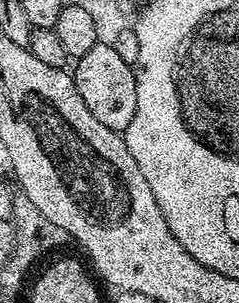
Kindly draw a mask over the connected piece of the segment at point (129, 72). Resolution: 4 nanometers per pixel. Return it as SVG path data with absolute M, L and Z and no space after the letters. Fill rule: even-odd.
M99 43L91 47L87 55L76 58L71 69L71 76L79 95L83 95L83 103L87 103L91 115L95 115L99 123L111 127L111 131L124 134L131 119L135 119L137 106L137 74L134 66L128 65L120 57L119 51L115 51L113 44Z

